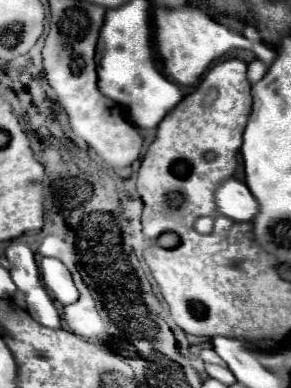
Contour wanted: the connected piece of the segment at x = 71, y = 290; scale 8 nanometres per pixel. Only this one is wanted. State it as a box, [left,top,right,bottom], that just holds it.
[40,257,78,305]

